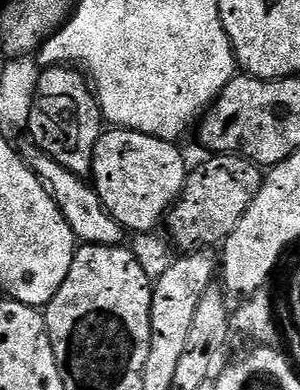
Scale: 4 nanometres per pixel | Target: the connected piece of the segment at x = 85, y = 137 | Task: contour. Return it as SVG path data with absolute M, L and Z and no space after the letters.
M48 66L40 73L32 112L26 123L31 143L42 149L71 174L83 178L92 175L92 159L102 135L102 113L90 80L72 66Z

